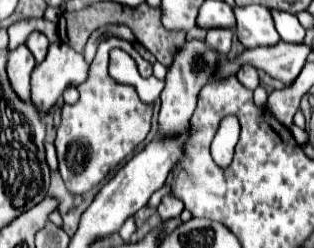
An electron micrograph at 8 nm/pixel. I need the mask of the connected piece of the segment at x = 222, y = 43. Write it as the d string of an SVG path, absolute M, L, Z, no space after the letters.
M211 27L207 29L207 43L219 51L221 55L227 55L231 49L231 39L233 39L233 29L221 29L221 27Z

